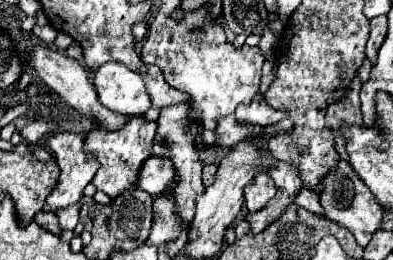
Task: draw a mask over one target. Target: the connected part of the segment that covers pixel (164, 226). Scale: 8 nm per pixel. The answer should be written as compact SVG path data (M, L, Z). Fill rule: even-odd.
M166 191L164 195L158 195L152 201L152 231L148 241L150 243L170 243L174 239L178 239L178 235L182 235L184 231L184 223L180 219L180 215L176 215L176 199L172 191Z

